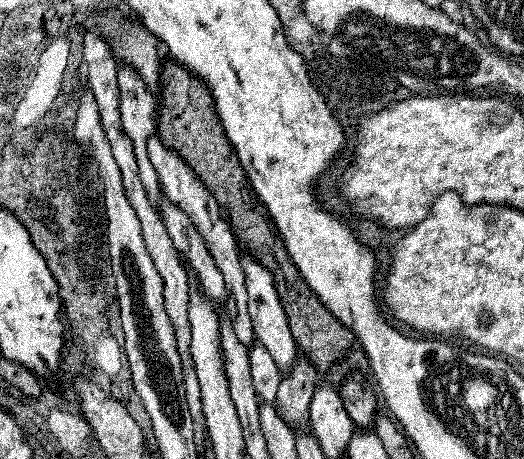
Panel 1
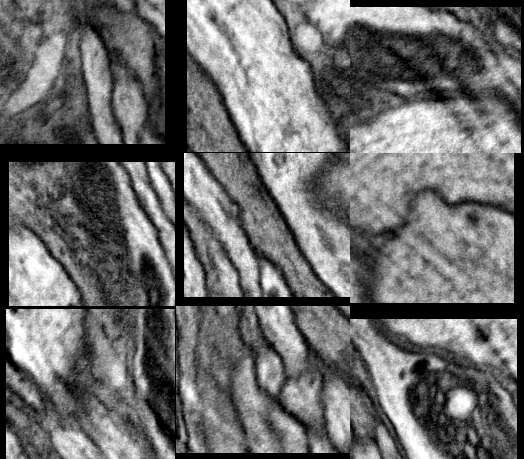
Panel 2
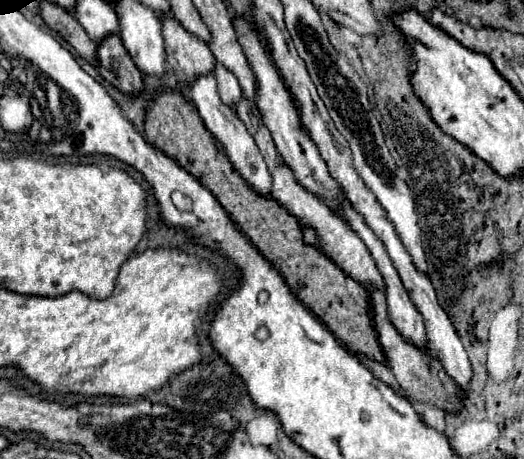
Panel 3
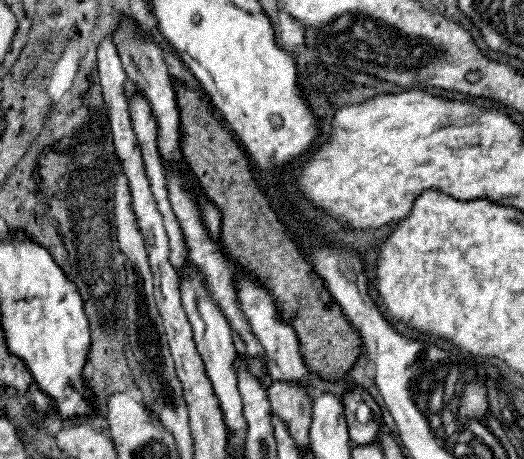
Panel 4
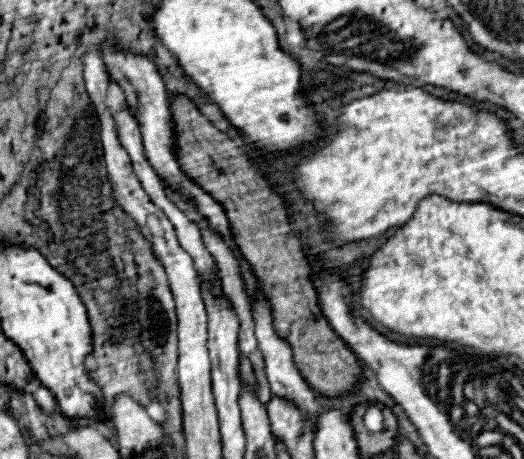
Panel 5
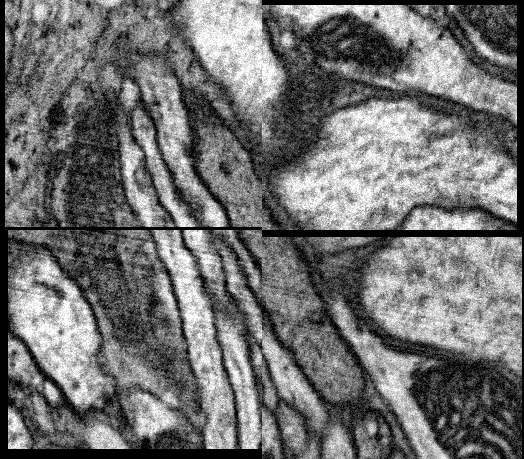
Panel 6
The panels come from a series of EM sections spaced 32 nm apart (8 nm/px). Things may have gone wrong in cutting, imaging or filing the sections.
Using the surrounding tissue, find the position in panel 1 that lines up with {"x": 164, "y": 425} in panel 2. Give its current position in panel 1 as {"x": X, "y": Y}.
{"x": 166, "y": 403}

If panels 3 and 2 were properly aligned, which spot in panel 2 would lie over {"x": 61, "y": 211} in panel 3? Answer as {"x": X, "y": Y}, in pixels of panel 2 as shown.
{"x": 460, "y": 294}

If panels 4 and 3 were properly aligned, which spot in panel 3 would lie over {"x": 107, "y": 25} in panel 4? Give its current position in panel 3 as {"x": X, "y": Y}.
{"x": 464, "y": 394}

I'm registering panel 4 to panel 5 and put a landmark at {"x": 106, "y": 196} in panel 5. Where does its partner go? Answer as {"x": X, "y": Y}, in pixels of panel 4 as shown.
{"x": 114, "y": 193}

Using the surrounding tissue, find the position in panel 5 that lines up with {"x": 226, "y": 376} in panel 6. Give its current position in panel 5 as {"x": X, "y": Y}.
{"x": 213, "y": 388}

